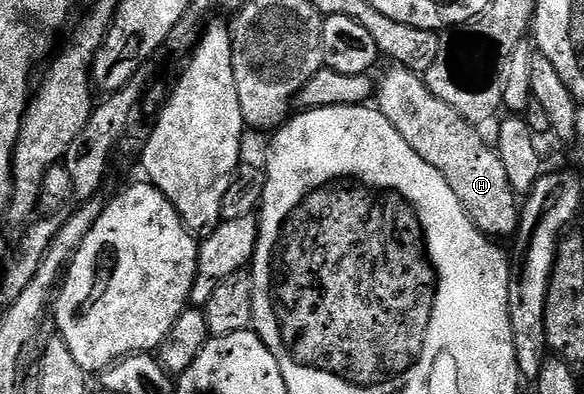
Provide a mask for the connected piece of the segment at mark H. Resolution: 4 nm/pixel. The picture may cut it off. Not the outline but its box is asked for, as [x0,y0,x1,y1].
[375,65,519,236]

